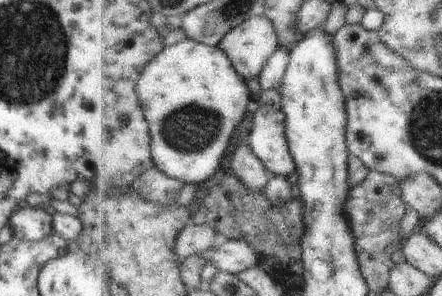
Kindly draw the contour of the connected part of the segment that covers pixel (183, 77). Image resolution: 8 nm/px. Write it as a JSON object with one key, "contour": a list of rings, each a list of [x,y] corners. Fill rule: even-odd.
{"contour":[[[188,38],[152,60],[139,86],[148,122],[152,122],[156,165],[185,183],[199,186],[212,180],[252,102],[252,90],[230,55],[222,48]]]}

